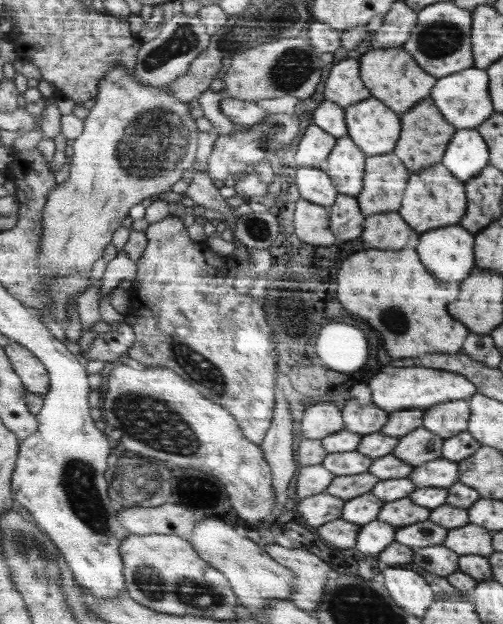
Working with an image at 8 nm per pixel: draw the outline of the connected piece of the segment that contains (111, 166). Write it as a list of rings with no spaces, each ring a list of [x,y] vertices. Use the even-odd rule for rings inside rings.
[[[118,65],[106,73],[96,98],[85,133],[72,142],[75,154],[70,179],[59,184],[46,207],[41,273],[50,281],[76,273],[90,274],[98,259],[108,258],[114,233],[126,225],[134,206],[175,191],[184,170],[196,163],[194,116],[188,103],[178,101],[174,93],[142,85],[136,75]]]

